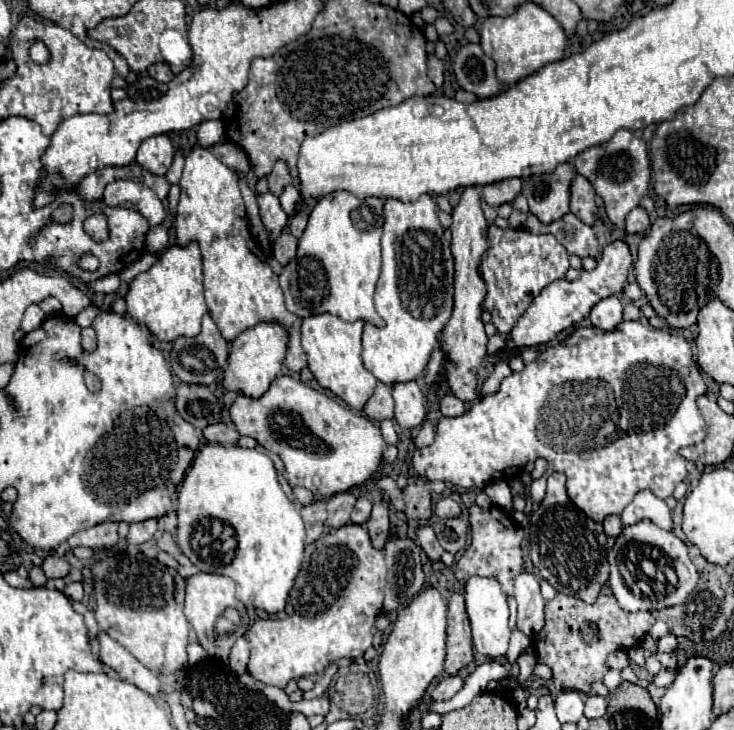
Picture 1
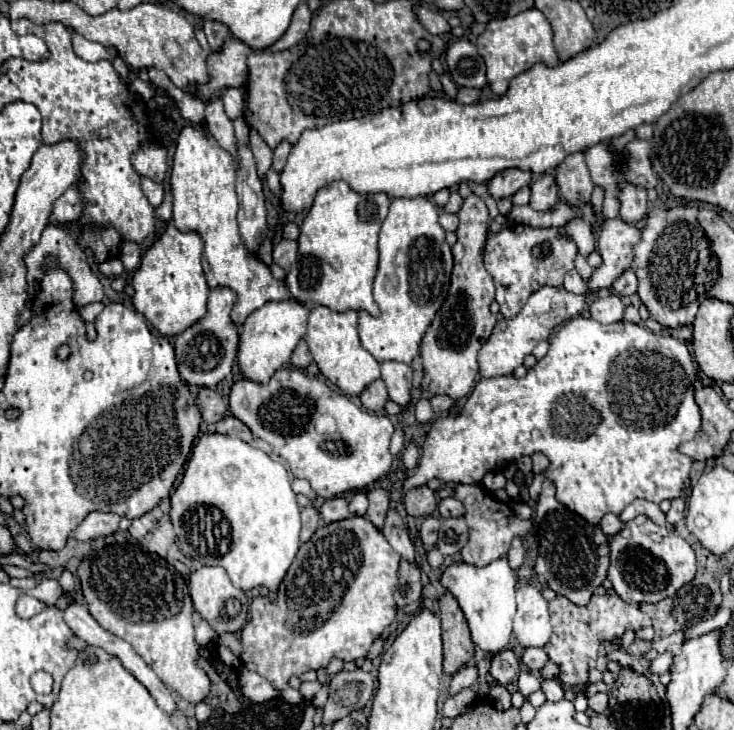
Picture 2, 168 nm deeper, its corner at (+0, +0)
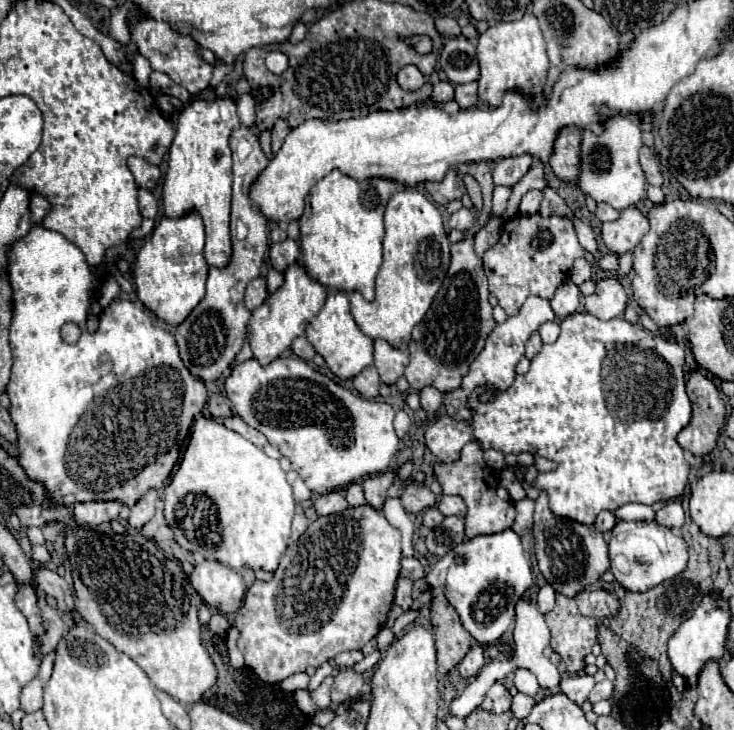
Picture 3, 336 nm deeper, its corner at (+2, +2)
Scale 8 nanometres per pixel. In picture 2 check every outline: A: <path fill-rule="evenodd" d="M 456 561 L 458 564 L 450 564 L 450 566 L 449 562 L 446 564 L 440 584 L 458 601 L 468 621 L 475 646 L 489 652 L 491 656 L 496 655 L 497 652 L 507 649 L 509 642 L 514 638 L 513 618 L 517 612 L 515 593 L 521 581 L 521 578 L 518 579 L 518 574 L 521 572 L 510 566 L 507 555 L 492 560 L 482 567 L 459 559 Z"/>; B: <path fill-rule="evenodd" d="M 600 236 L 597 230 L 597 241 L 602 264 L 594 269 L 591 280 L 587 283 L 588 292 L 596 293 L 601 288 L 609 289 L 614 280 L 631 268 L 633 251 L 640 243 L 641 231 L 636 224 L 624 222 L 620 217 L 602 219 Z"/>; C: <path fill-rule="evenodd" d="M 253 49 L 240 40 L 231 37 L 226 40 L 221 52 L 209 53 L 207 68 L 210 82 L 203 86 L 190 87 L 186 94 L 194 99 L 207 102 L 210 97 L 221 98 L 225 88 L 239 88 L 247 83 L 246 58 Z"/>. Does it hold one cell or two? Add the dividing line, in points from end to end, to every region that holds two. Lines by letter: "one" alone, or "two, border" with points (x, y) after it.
A: one
B: one
C: one

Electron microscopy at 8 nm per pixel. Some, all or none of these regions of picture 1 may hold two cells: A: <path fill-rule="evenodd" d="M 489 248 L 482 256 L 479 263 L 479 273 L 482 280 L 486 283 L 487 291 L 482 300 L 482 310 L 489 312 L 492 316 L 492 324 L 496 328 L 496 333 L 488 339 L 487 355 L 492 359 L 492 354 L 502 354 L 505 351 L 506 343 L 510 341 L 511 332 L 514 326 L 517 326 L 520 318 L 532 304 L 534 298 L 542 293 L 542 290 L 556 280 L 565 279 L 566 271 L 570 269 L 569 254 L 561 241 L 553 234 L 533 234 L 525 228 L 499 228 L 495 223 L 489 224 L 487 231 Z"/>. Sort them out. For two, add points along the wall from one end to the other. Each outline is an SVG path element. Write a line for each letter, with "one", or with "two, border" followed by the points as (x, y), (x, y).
A: one

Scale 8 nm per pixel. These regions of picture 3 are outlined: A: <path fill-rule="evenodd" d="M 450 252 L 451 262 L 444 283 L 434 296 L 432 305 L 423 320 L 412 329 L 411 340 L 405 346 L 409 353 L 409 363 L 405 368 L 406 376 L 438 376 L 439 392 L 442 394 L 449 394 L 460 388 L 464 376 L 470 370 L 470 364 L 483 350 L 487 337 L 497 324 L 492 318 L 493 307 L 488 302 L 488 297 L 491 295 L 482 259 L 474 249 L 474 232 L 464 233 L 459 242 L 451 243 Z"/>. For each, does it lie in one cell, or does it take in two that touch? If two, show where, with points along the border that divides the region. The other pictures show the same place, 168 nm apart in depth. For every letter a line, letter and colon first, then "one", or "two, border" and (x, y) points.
A: one

